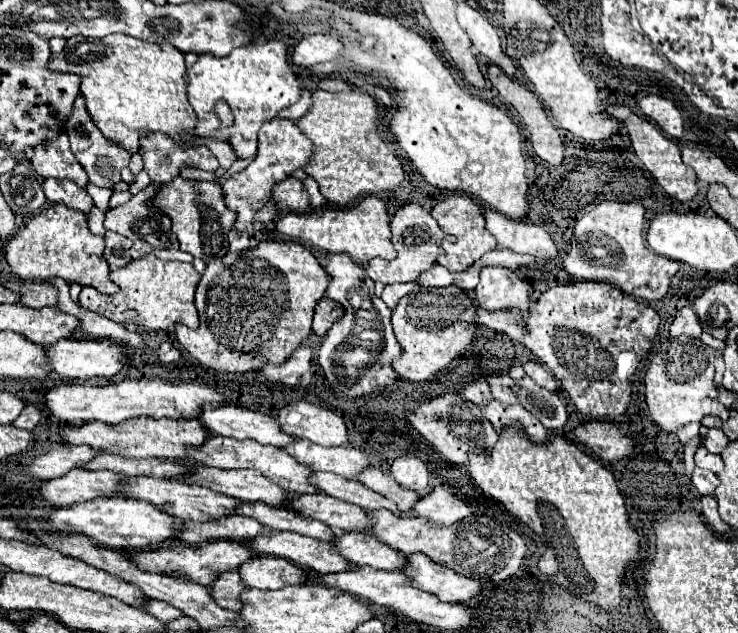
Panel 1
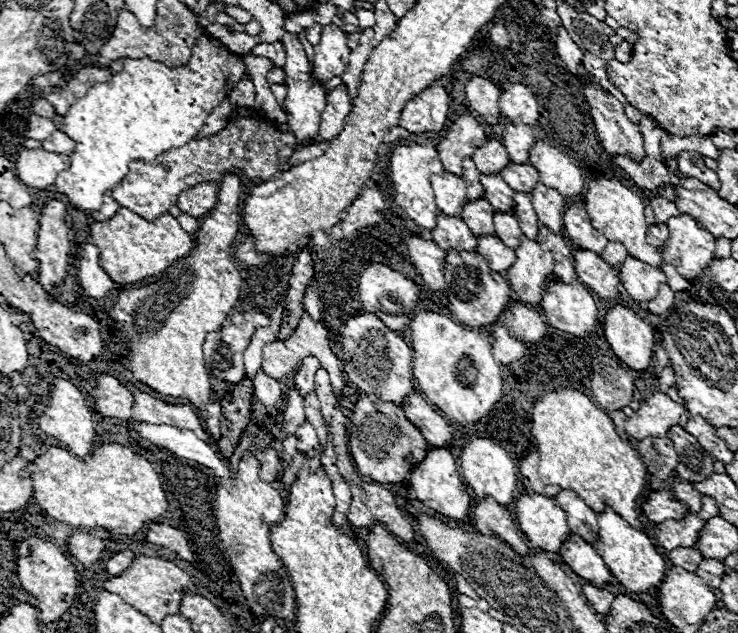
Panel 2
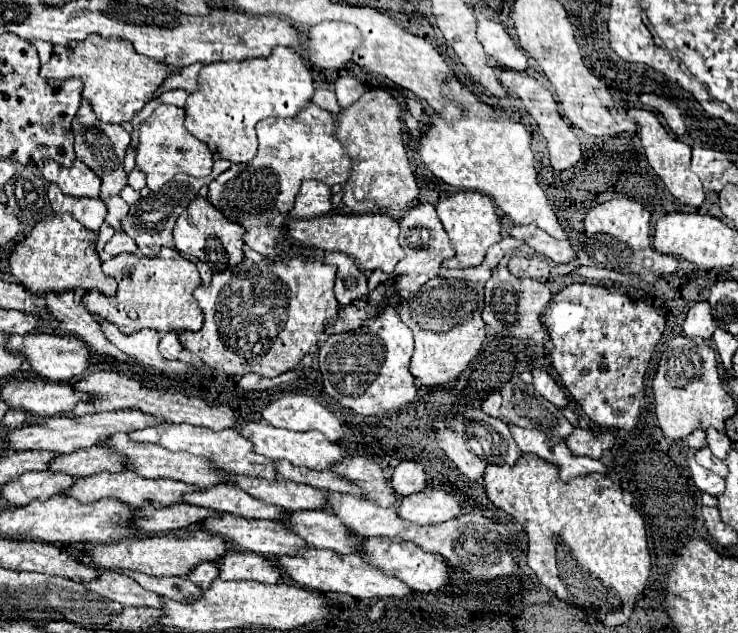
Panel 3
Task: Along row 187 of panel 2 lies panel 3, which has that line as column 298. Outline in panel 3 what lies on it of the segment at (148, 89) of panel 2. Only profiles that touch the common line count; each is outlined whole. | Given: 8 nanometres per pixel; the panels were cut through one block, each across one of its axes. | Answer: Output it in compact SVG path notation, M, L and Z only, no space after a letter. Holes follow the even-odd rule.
M278 46L268 58L252 58L240 62L214 62L200 72L200 90L190 94L186 102L186 128L204 142L212 154L230 162L250 162L258 154L256 124L264 118L294 118L300 114L314 96L314 80L308 62L294 50Z

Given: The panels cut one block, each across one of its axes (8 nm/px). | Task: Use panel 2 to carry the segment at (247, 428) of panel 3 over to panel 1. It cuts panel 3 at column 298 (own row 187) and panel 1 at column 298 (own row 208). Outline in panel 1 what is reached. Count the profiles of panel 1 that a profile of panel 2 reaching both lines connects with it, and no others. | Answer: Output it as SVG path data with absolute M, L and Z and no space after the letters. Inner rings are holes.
M300 438L294 446L288 446L288 452L304 466L312 466L312 470L334 472L348 480L356 480L356 476L370 466L364 452L344 446L344 448L324 448L320 444L308 442Z

